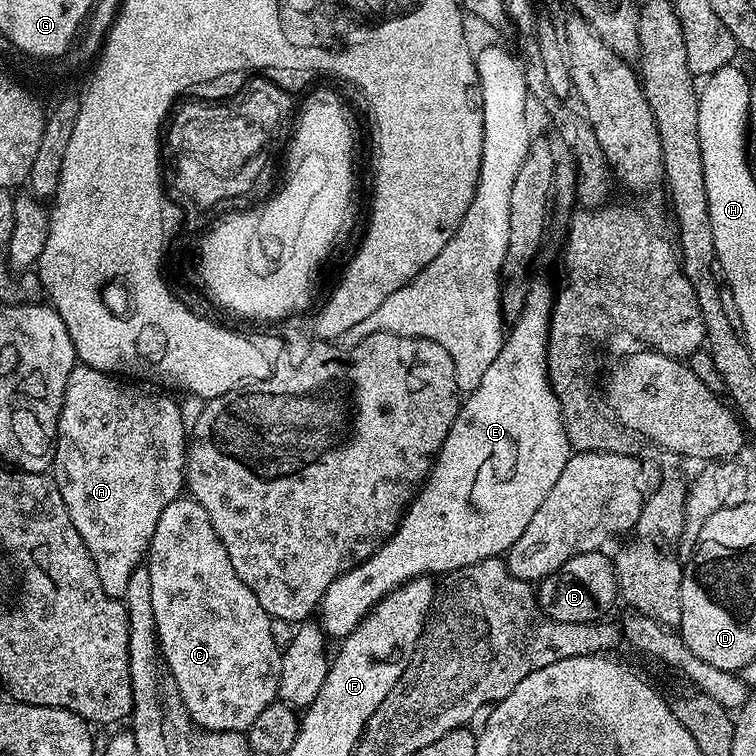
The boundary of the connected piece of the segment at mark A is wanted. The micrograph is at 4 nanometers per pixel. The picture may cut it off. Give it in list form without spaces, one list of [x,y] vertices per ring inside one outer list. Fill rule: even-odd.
[[[77,363],[66,382],[50,472],[62,494],[62,502],[66,502],[66,510],[70,510],[70,522],[74,522],[74,530],[78,530],[82,542],[86,542],[86,550],[90,550],[92,560],[100,554],[100,536],[114,532],[116,542],[116,526],[122,526],[122,514],[130,514],[130,500],[134,500],[134,496],[176,498],[185,491],[190,436],[182,422],[179,403],[163,394],[168,395],[160,390],[125,382],[82,363]]]

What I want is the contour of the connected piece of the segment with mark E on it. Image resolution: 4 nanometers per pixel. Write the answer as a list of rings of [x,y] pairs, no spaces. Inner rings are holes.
[[[534,279],[527,287],[525,306],[507,329],[498,358],[494,358],[476,389],[463,397],[454,426],[450,426],[450,434],[446,434],[446,442],[440,447],[440,455],[396,532],[373,556],[343,573],[345,633],[354,631],[384,596],[415,576],[428,576],[432,572],[447,574],[491,556],[503,557],[508,548],[522,538],[522,530],[530,526],[530,518],[534,518],[538,506],[542,506],[546,494],[550,494],[554,482],[562,475],[569,456],[573,455],[564,431],[559,400],[548,380],[548,329],[554,305],[552,288],[546,281]]]

